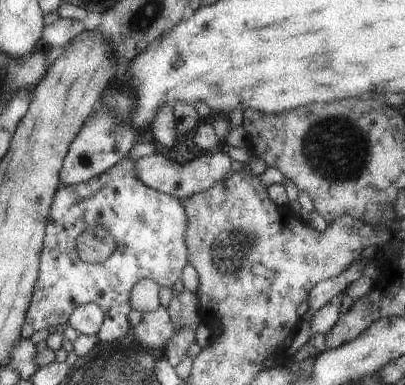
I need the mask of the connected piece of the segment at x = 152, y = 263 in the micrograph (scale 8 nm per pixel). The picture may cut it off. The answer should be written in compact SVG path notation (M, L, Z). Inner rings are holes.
M127 156L101 175L92 177L80 185L61 185L51 214L46 247L42 253L38 289L26 325L23 326L24 338L31 338L34 333L50 327L57 328L64 324L68 326L74 311L88 303L96 303L104 313L104 320L98 334L99 340L117 343L126 336L132 327L128 313L133 309L129 300L134 285L142 279L149 278L162 287L173 289L178 286L181 275L189 263L188 247L185 246L185 231L189 224L189 217L185 214L185 206L181 200L144 185L138 179L134 169L134 159ZM97 224L102 225L114 237L118 249L106 261L91 264L81 257L78 237L86 232L88 225Z

